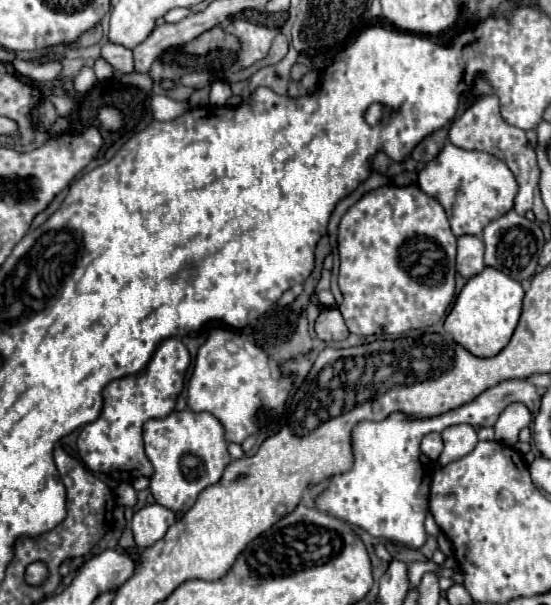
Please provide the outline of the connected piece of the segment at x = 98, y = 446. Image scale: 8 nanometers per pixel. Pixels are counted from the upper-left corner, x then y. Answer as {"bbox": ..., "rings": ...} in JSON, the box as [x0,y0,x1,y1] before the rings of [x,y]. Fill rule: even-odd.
{"bbox":[77,337,191,481],"rings":[[[171,337],[157,347],[153,359],[143,371],[115,379],[109,385],[105,385],[103,409],[99,419],[85,425],[77,439],[79,455],[91,471],[113,473],[123,481],[131,481],[131,477],[133,475],[137,477],[137,473],[141,473],[141,477],[153,475],[153,467],[149,465],[149,459],[145,457],[145,451],[143,451],[141,427],[147,419],[167,417],[175,409],[177,397],[183,389],[183,379],[185,379],[189,361],[191,357],[187,347],[179,339]]]}

